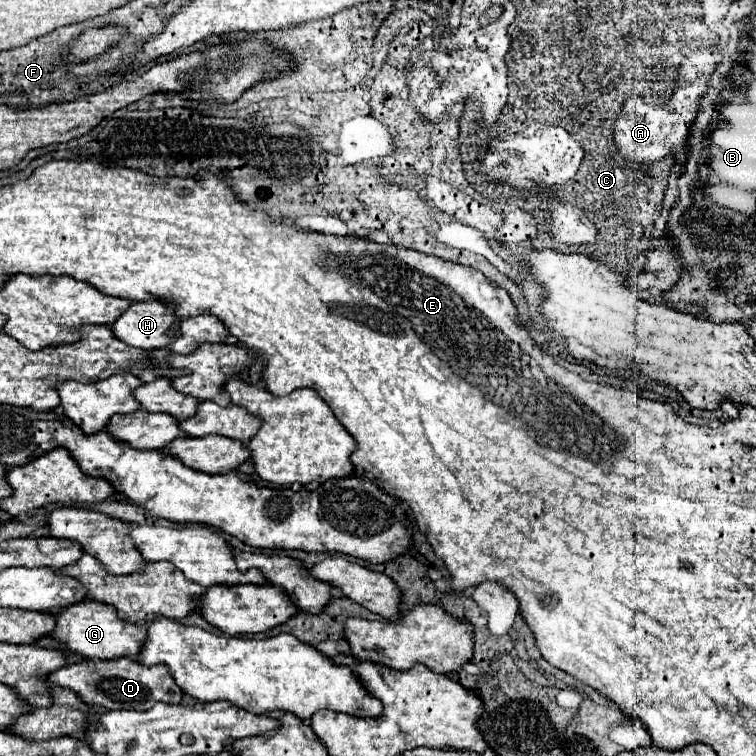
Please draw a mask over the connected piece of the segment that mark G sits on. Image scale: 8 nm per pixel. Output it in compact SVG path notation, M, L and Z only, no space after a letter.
M89 599L73 603L65 609L51 611L51 617L55 619L55 629L51 637L57 643L63 643L69 651L79 653L87 659L117 659L117 657L133 659L141 649L147 633L147 625L125 623L117 617L117 611L113 611L113 607L103 603L93 603Z

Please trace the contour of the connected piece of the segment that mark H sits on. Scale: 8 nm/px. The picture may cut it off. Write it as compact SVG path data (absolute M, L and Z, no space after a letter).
M143 301L143 303L131 303L129 309L111 325L111 331L117 339L125 341L127 345L139 349L155 349L155 347L167 347L173 341L177 323L179 319L173 315L171 305L161 301Z

